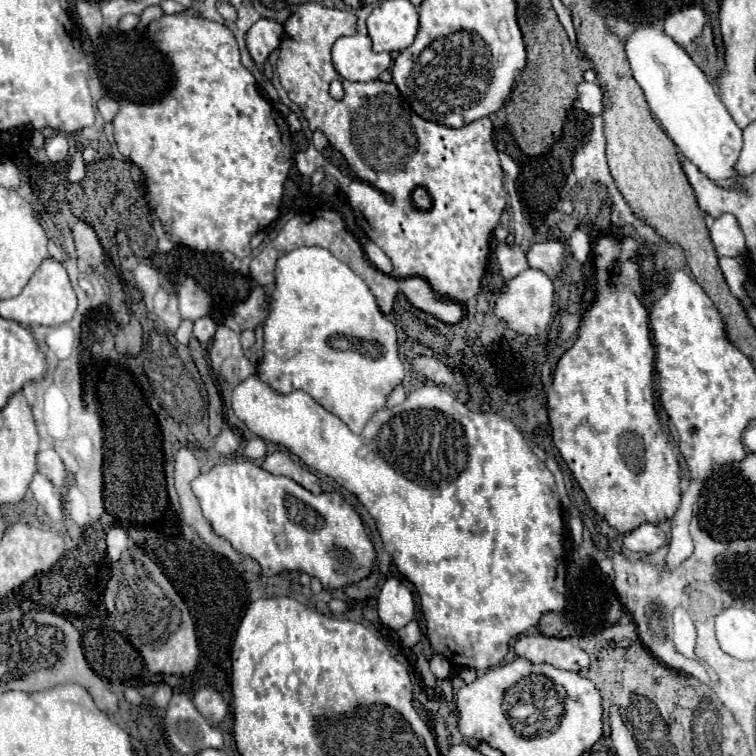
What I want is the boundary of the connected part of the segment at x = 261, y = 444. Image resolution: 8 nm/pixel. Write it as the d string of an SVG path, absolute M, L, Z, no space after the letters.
M259 437L253 438L247 442L244 453L252 460L260 460L267 453L267 443Z

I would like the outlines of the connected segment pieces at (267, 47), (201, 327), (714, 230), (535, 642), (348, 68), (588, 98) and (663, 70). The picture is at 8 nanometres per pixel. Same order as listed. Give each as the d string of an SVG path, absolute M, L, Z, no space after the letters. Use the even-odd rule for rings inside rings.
M260 19L246 35L246 47L256 65L262 65L282 39L282 25L272 19Z
M200 317L194 321L194 337L202 343L202 347L208 345L208 341L212 339L214 331L216 331L216 321L212 317Z
M724 213L710 227L710 237L718 255L736 257L744 251L744 233L740 231L740 223L732 213Z
M526 633L518 637L514 651L518 657L524 657L532 663L548 663L556 669L584 671L590 667L586 651L574 647L568 639L546 637L540 633Z
M368 35L340 37L332 47L332 61L336 71L348 81L372 81L392 67L390 53L372 51Z
M582 81L578 85L578 103L582 111L590 115L600 115L602 113L602 89L598 83L588 83Z
M640 25L626 37L626 55L654 117L676 143L678 151L718 187L736 189L742 185L744 177L736 171L736 159L742 151L742 129L734 123L712 83L694 65L688 53L664 31L652 25Z

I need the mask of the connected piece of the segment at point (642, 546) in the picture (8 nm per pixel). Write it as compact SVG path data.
M642 523L634 531L628 531L622 535L622 543L630 551L642 551L642 553L654 553L664 545L664 533L652 525L652 523Z

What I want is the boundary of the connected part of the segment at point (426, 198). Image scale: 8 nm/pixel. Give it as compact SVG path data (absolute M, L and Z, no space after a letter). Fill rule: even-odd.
M424 187L414 189L412 201L414 201L414 205L416 205L418 209L422 209L422 211L428 211L428 209L432 207L432 199L430 199L430 195L428 195L428 191L426 191Z

